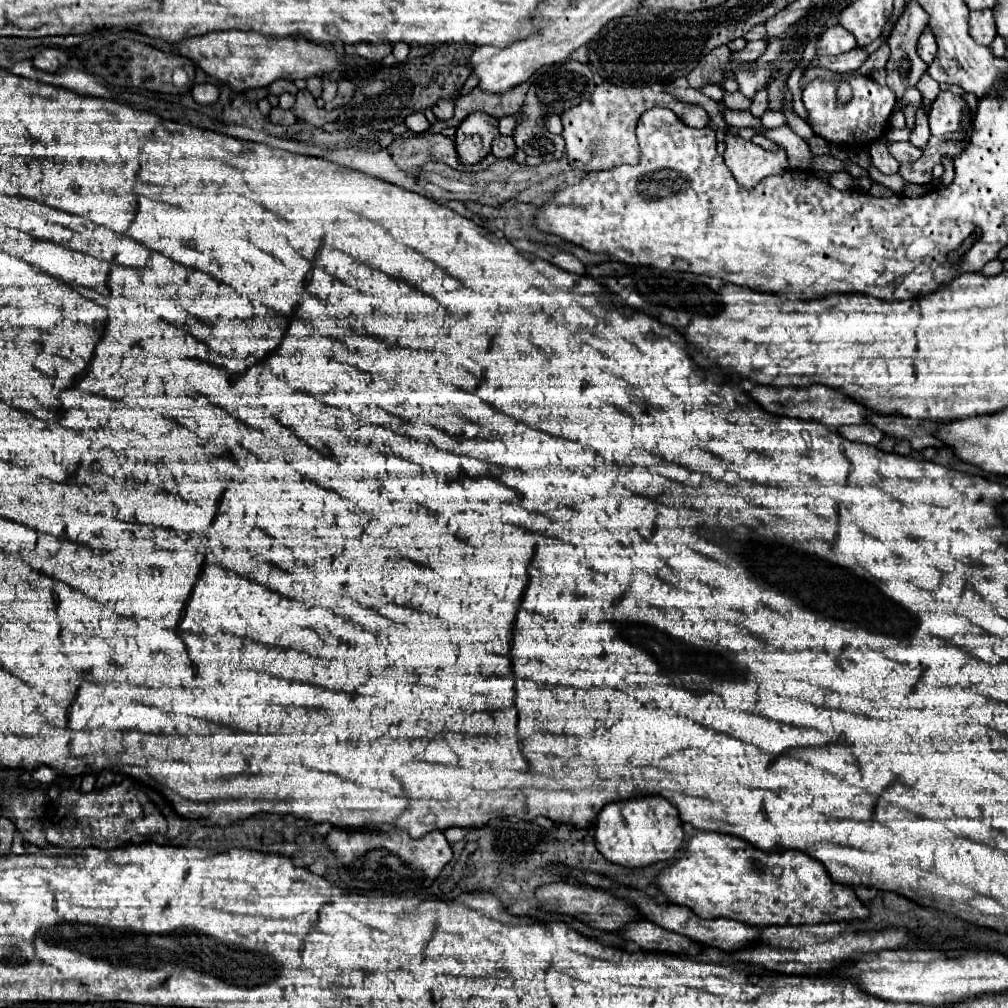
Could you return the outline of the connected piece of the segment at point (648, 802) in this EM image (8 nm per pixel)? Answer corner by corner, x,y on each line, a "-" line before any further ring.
642,796
624,802
612,802
602,808
596,820
596,848
602,856
626,868
644,868
672,860
684,844
682,820
676,808
660,796

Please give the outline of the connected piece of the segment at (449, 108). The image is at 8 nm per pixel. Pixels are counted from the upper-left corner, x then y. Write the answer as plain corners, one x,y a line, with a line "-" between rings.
438,100
432,106
432,112
438,120
450,120
454,116
454,102
452,100

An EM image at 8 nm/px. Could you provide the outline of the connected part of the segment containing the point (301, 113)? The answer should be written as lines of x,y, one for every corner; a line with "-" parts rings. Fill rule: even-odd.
300,90
296,94
294,112
296,112
296,116
300,120
304,120
310,126
324,126
328,122
336,122
338,120
338,112
326,112
326,110
318,108
314,104
314,96
310,94
310,90

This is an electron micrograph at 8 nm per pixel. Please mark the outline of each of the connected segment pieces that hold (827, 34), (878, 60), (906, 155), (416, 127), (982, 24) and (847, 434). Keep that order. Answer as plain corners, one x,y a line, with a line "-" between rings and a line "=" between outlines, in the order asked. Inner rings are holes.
840,26
826,28
816,42
816,54
818,56
838,56
838,54
844,54
852,48
856,48
854,36
=
882,44
882,46
866,60
864,68
858,70
858,74
870,74
874,68
886,68
888,56
890,56
890,48
888,48
888,44
=
884,136
880,138
880,142
886,144
888,152
890,152
898,162
914,162
914,160
918,160
918,158
922,156
922,150
916,148
916,146
912,146
910,142
890,142
890,140
884,138
=
416,112
416,114
410,114
404,122
406,122
406,126
408,126
412,132
418,132
418,134
420,134
420,132
426,132
426,130
430,128
426,116
424,116
424,114
418,114
418,112
=
986,8
986,10
970,12
968,32
970,32
970,36
972,36
978,44
990,46
990,42
992,42
994,36
996,36
996,24
994,24
992,10
=
858,424
858,426
840,426
838,428
838,434
844,436
846,440
852,440
852,442
862,442
862,444
878,444
882,440
882,432
872,426
872,424

